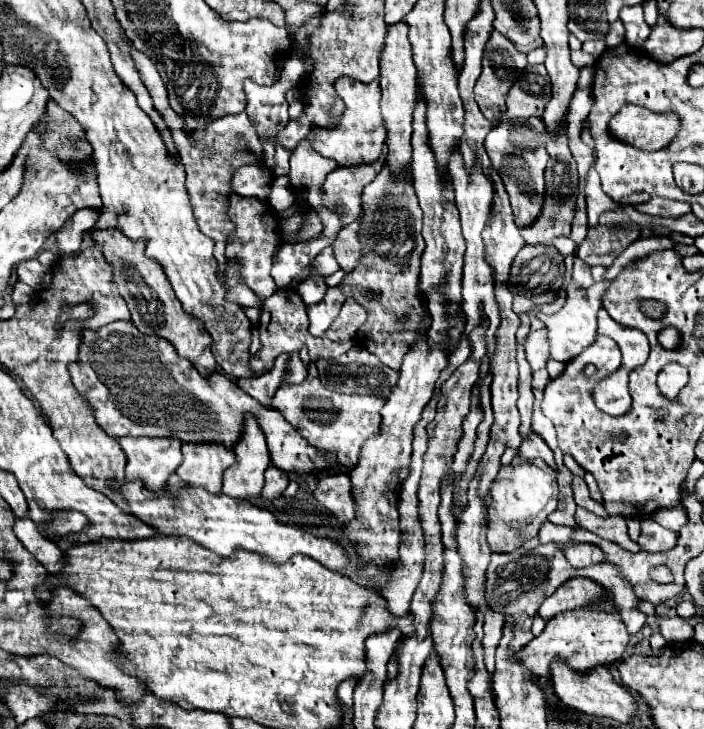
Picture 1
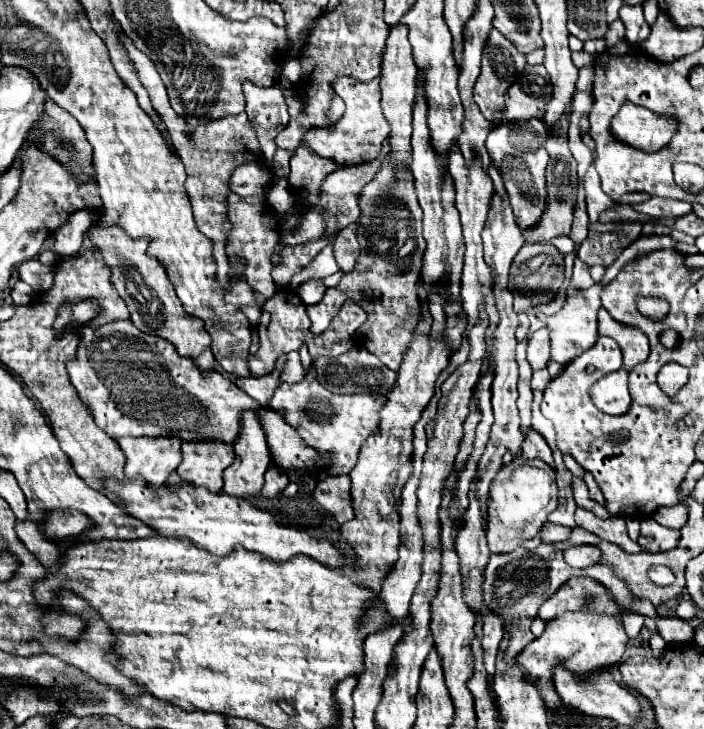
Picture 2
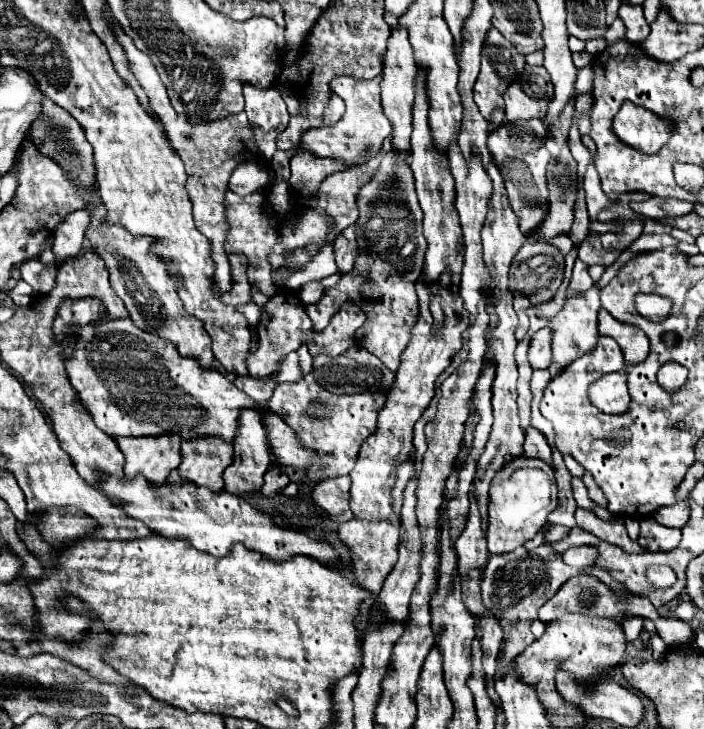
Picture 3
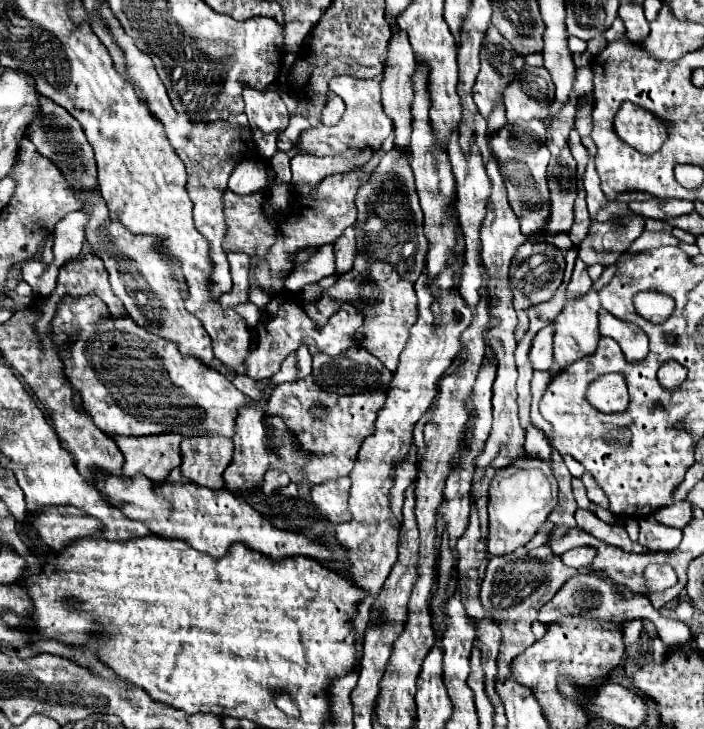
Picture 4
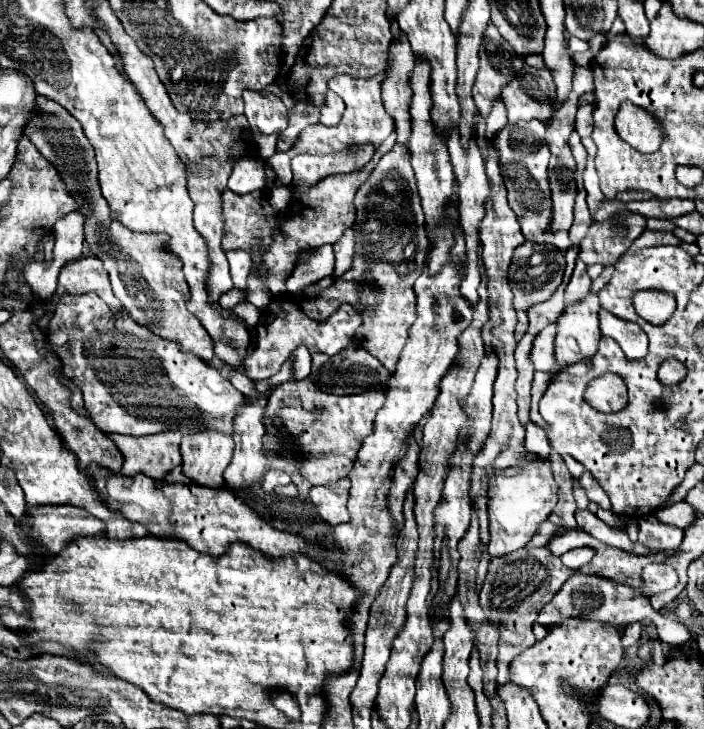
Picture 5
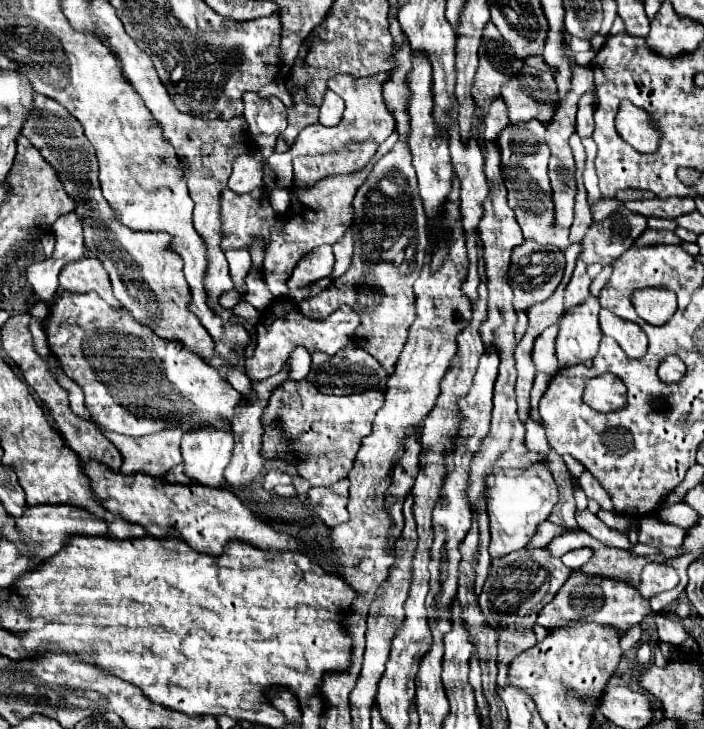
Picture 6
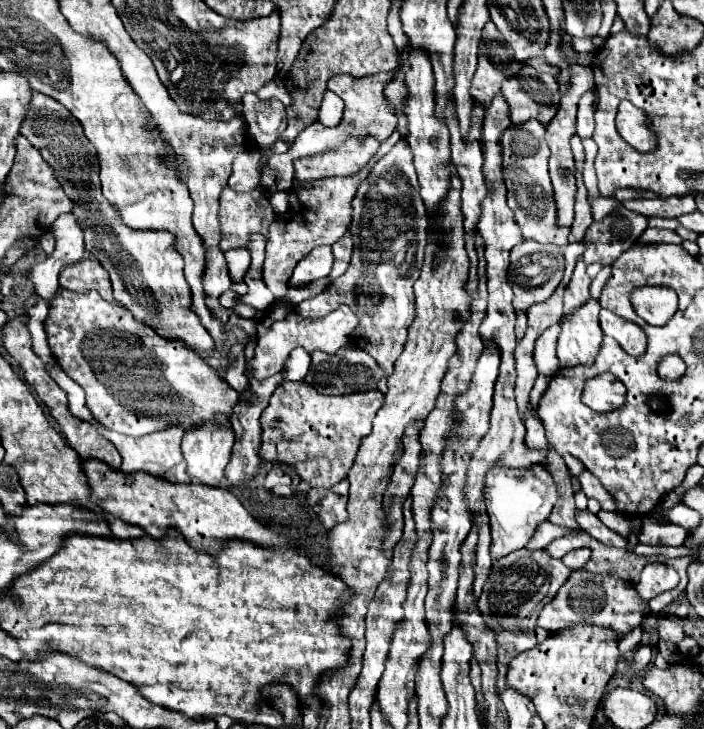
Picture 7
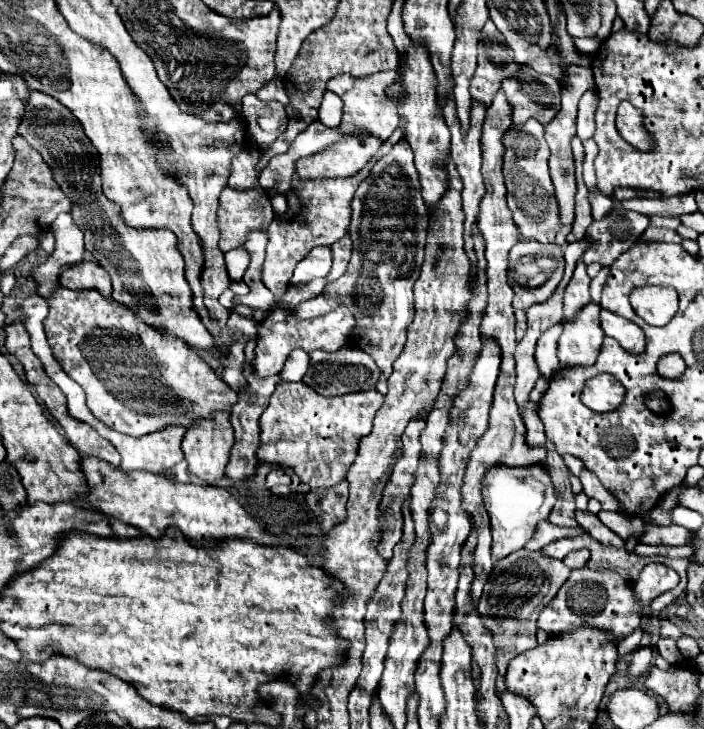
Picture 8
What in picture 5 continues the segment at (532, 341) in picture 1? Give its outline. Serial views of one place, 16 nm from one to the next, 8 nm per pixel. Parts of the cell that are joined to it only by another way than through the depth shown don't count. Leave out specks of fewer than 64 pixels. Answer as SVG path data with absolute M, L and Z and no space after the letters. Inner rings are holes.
M548 326L544 328L544 332L540 332L540 336L536 336L536 344L532 346L532 362L540 372L554 374L558 368L554 358L554 336L556 328Z

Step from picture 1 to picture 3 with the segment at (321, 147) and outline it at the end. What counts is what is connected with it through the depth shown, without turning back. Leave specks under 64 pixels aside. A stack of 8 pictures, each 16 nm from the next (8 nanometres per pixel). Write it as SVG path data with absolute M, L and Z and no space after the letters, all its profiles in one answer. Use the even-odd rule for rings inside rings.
M336 76L330 82L330 90L338 94L346 102L346 112L340 118L340 122L332 128L318 126L318 128L308 128L302 134L300 148L316 154L316 156L358 156L360 152L368 152L370 156L376 156L380 152L380 144L390 136L392 126L386 114L382 112L380 104L380 76L372 80L356 80L352 76Z

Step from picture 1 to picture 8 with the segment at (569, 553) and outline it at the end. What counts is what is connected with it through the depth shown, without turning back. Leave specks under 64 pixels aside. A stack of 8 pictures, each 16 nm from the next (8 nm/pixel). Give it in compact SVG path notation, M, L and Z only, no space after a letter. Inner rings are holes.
M578 550L578 552L570 552L566 558L564 558L564 564L568 568L584 568L586 562L590 558L590 552L588 550Z

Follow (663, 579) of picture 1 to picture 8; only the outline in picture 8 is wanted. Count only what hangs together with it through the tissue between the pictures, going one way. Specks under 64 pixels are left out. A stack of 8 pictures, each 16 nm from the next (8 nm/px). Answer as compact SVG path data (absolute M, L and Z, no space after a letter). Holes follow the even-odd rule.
M648 564L642 572L640 572L640 578L632 584L632 590L636 594L636 600L640 600L640 630L644 632L654 616L652 608L650 608L650 602L672 590L674 586L678 584L678 574L672 570L672 568L666 568L664 564Z

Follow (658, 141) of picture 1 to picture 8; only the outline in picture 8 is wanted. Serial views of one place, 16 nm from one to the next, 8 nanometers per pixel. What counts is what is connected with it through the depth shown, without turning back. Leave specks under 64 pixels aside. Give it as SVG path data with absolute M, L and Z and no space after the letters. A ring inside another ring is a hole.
M622 101L616 115L616 128L620 135L636 148L648 150L652 146L650 134L642 126L642 112L628 101Z

